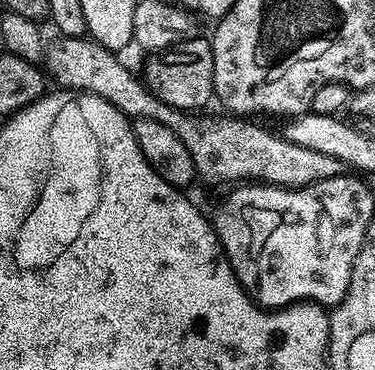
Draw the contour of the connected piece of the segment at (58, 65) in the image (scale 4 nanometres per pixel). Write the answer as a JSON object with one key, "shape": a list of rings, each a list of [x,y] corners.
{"shape":[[[59,38],[57,45],[52,44],[45,52],[44,65],[47,74],[54,77],[56,85],[63,90],[71,90],[98,96],[102,101],[117,107],[122,114],[136,119],[153,119],[162,121],[186,145],[186,149],[192,154],[192,160],[196,166],[197,176],[205,175],[208,179],[236,179],[232,181],[263,181],[275,187],[308,187],[311,183],[317,183],[323,179],[333,179],[336,175],[345,174],[346,168],[342,161],[334,157],[326,157],[326,153],[317,153],[314,149],[302,149],[302,145],[294,145],[281,134],[267,131],[264,127],[258,127],[248,117],[228,117],[232,119],[195,119],[192,113],[181,111],[179,107],[171,107],[163,103],[157,95],[152,94],[147,86],[139,78],[132,76],[132,71],[126,64],[120,63],[121,56],[95,41],[87,38]]]}

